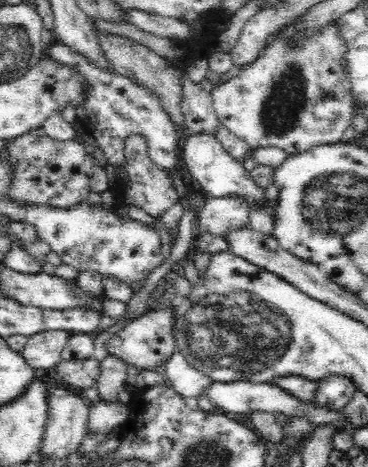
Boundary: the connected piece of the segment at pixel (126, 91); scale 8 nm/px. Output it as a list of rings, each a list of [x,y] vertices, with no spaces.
[[[57,37],[51,39],[46,47],[46,56],[64,65],[73,66],[81,71],[87,87],[87,101],[75,110],[77,121],[85,133],[95,139],[98,147],[103,150],[108,163],[122,165],[124,163],[125,141],[131,135],[138,135],[145,140],[147,153],[151,161],[161,170],[169,172],[177,159],[177,135],[175,124],[169,118],[169,113],[161,104],[161,96],[153,90],[147,90],[135,78],[108,71],[92,63],[78,51],[65,45]]]

